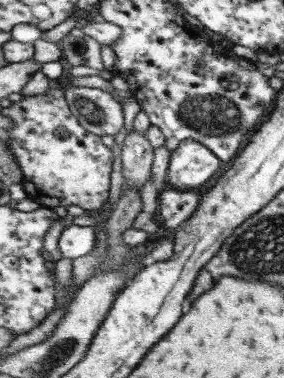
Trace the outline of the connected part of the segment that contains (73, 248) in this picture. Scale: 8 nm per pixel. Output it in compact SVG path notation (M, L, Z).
M71 224L64 229L59 240L60 252L63 257L72 260L86 256L93 251L94 244L97 244L97 233L94 226L78 226Z

